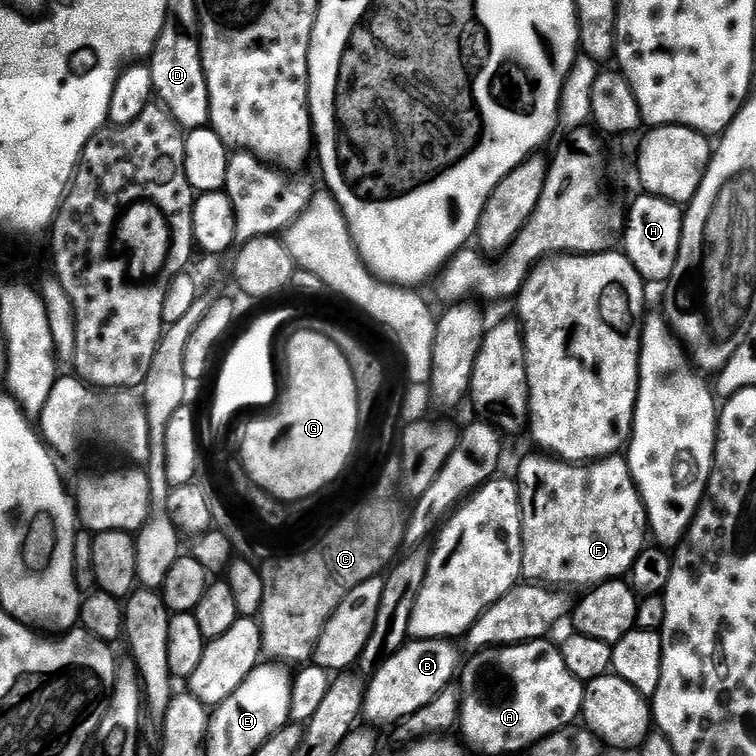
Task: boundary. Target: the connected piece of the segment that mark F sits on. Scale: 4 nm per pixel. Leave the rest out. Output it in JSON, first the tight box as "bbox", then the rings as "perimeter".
{"bbox":[518,454,650,590],"perimeter":[[[548,454],[536,455],[540,456],[528,456],[521,462],[518,475],[522,518],[521,577],[553,590],[587,590],[608,580],[627,577],[650,536],[646,506],[636,489],[627,459],[617,454],[591,462],[569,462]]]}

